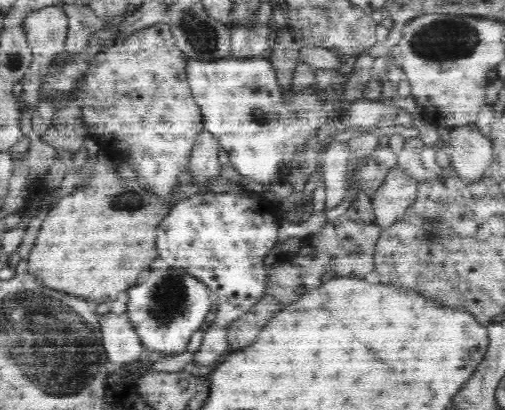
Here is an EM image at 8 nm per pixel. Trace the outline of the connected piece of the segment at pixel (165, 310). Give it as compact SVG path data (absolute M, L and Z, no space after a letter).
M182 267L147 270L135 288L129 289L128 297L129 317L139 328L146 348L168 354L185 351L189 338L206 326L205 317L215 309L217 303L209 286Z

